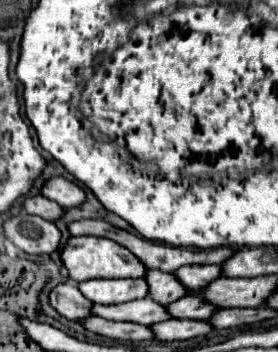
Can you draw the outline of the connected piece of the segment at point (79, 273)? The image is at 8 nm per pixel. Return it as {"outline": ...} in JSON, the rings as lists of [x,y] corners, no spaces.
{"outline":[[[71,236],[67,244],[61,248],[61,262],[69,272],[69,278],[75,282],[91,280],[91,278],[143,278],[145,266],[123,246],[107,238],[95,236]]]}

